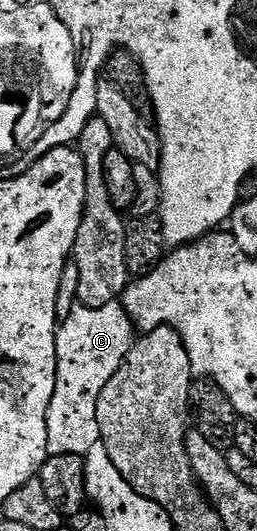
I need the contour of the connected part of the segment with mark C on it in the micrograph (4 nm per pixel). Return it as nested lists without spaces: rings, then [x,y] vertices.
[[[119,301],[105,303],[105,307],[76,304],[70,317],[58,326],[53,337],[53,356],[56,370],[67,373],[56,380],[47,412],[47,452],[50,456],[83,457],[94,445],[100,444],[97,399],[105,384],[127,361],[136,337],[131,317]]]

